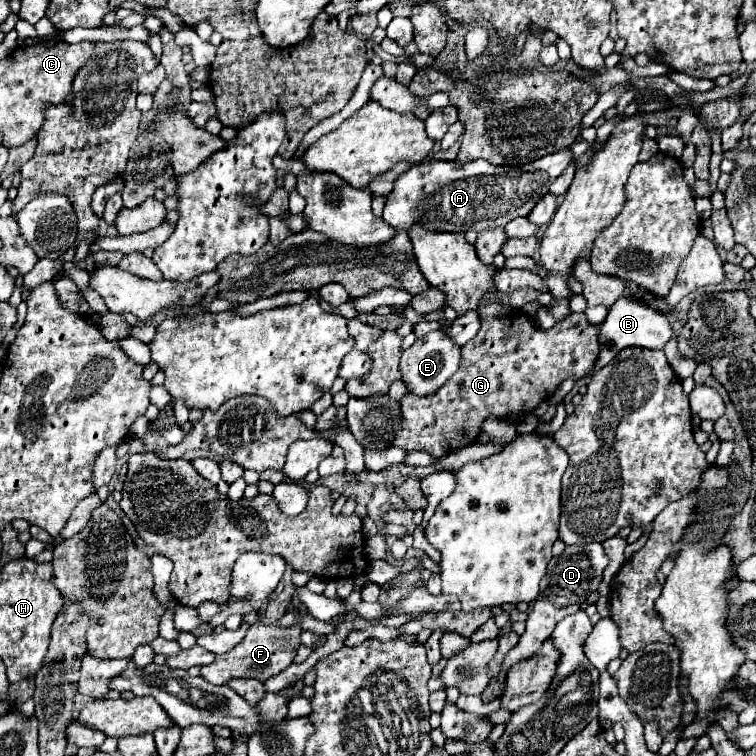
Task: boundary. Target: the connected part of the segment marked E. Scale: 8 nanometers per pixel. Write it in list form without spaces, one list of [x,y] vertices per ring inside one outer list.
[[[443,330],[429,332],[427,336],[415,340],[415,344],[409,350],[405,350],[401,356],[403,382],[417,396],[427,396],[431,392],[437,392],[457,372],[457,368],[459,368],[459,346]]]

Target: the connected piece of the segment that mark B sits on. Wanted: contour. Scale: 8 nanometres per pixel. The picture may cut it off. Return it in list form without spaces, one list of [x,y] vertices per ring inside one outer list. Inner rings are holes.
[[[621,296],[621,300],[617,300],[617,304],[613,304],[613,308],[609,308],[607,318],[601,324],[601,330],[599,330],[601,352],[595,362],[593,372],[603,368],[605,364],[609,364],[627,346],[661,350],[671,336],[673,336],[673,330],[663,312],[653,312],[653,308],[649,308],[649,304],[641,304],[641,300],[629,300],[627,296]]]

